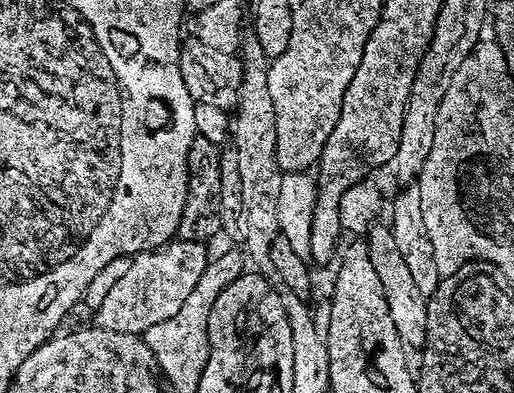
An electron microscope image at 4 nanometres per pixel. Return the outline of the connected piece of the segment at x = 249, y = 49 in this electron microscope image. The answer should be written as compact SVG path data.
M251 33L242 36L239 58L243 65L237 105L231 123L231 145L236 150L239 175L242 178L243 210L246 216L247 237L243 241L252 261L262 274L272 272L270 251L273 241L280 235L279 197L282 196L284 172L278 165L275 141L278 139L275 124L275 105L272 104L271 89L268 88L270 60L260 48L257 38Z

